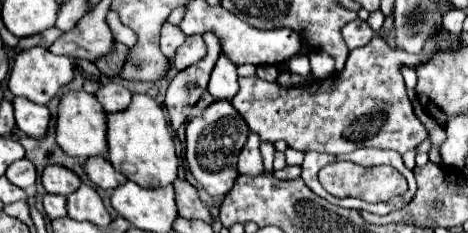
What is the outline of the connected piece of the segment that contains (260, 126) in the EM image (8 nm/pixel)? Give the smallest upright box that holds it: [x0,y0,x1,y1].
[230,33,452,155]

